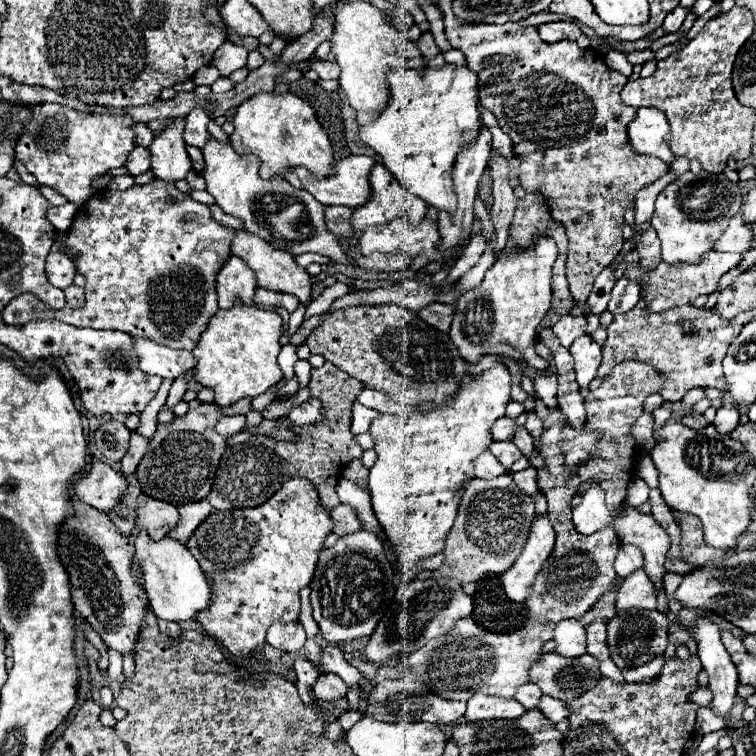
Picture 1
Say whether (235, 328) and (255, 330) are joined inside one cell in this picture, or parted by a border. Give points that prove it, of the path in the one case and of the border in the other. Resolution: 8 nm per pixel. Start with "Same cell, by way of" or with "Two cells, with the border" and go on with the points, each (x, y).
Same cell, by way of (238, 319)

